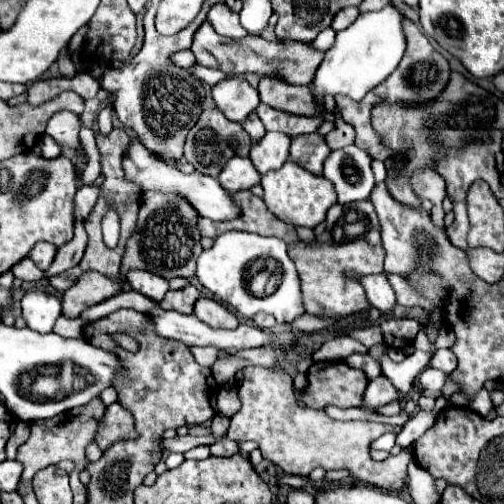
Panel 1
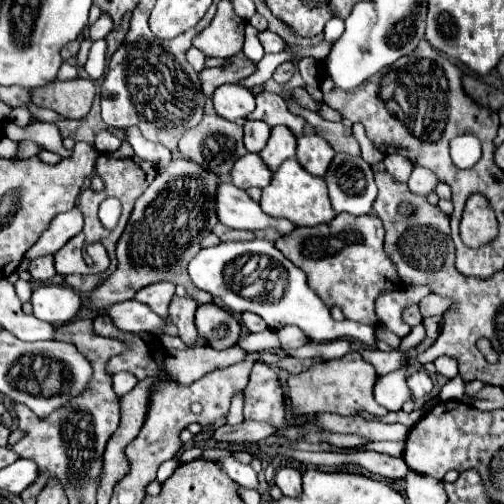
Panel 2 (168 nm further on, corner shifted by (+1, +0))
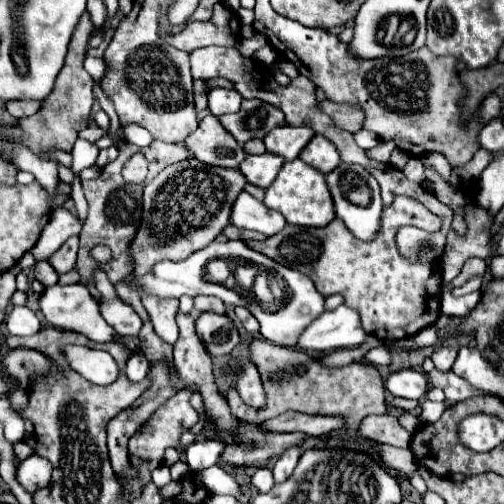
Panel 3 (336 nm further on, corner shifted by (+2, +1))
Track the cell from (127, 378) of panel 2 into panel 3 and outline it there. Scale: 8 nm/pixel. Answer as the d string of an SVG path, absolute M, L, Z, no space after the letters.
M139 352L139 354L133 354L131 358L129 358L129 362L127 362L127 378L129 380L133 380L133 382L139 382L139 380L143 380L145 376L147 376L147 372L149 372L149 360Z

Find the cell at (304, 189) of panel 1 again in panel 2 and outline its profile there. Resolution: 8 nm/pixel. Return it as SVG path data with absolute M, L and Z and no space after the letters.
M286 159L278 167L278 171L272 175L270 185L262 189L260 207L270 217L284 217L296 225L320 225L336 217L336 213L332 211L330 199L328 199L328 191L324 187L324 179L314 177L308 171L304 171L296 159Z

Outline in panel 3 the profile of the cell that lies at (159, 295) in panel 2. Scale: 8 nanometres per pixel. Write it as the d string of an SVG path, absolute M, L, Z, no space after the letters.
M141 296L141 302L153 322L153 328L157 332L157 336L167 342L167 344L175 344L179 330L175 324L175 316L179 310L179 300L161 300L155 296Z

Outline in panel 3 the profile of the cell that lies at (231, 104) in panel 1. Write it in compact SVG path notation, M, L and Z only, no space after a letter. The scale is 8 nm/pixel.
M215 88L209 92L209 110L215 116L221 114L231 114L241 108L241 94L235 90L225 90L225 88Z

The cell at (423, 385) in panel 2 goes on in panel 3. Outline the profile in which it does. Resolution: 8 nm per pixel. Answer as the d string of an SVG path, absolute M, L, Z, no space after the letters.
M401 368L397 372L393 372L387 382L385 382L387 390L393 396L401 396L401 398L413 398L413 400L421 400L427 394L427 380L423 372L417 372L413 368Z

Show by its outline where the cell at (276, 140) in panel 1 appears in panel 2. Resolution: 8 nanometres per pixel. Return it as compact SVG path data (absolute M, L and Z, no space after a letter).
M278 125L270 131L270 139L266 147L260 151L260 155L262 155L262 161L268 165L268 169L276 171L282 161L296 155L296 137L288 127Z

